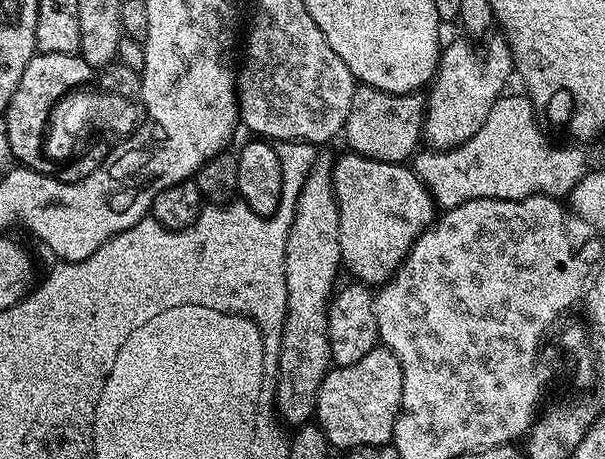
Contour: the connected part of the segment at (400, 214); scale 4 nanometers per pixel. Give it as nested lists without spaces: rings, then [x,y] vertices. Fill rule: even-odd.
[[[350,150],[344,156],[335,156],[331,165],[333,190],[339,211],[339,245],[341,246],[341,264],[352,272],[358,283],[368,286],[382,286],[401,266],[411,245],[423,231],[431,227],[437,216],[437,205],[431,197],[431,191],[419,176],[403,162],[374,160]]]

